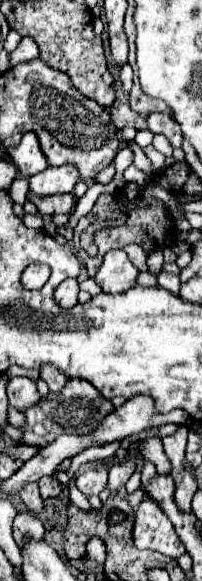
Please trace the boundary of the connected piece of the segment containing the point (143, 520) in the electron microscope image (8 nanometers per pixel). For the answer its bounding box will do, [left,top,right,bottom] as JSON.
[132,499,186,559]

